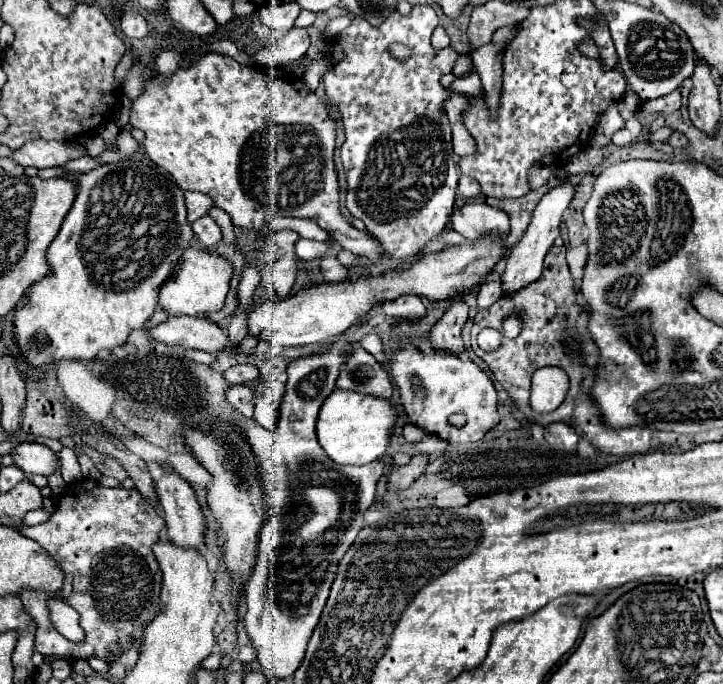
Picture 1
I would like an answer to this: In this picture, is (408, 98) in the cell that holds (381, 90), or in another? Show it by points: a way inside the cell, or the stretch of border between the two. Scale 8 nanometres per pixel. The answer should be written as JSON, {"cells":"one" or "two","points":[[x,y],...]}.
{"cells":"one","points":[[387,88]]}

